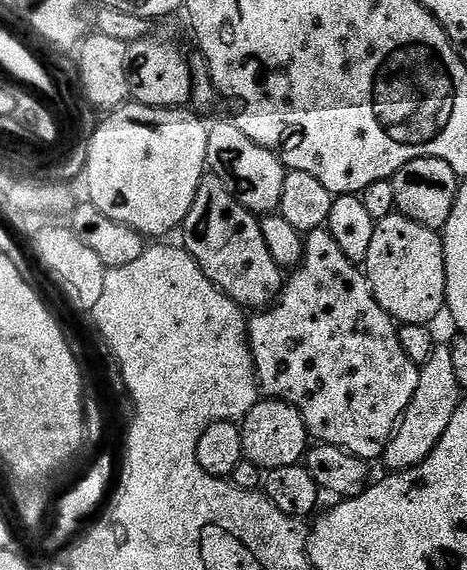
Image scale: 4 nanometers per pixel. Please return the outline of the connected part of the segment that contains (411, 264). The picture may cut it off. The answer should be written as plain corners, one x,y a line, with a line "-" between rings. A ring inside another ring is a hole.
397,212
389,214
384,220
374,223
372,244
368,248
364,273
376,296
376,304
380,304
380,308
384,308
384,312
388,312
395,323
403,326
408,324
424,326
433,323
432,320
438,313
443,313
446,305
446,261
439,231
424,224
416,224
416,220
408,220

